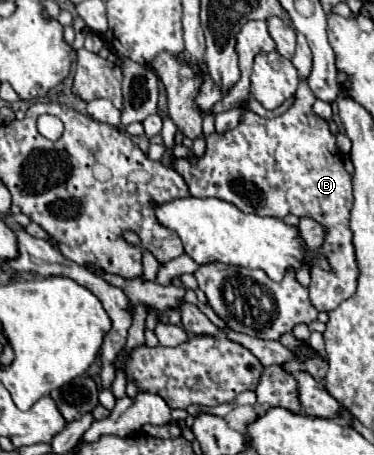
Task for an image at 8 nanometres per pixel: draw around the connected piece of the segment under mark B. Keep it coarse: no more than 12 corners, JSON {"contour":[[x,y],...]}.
{"contour":[[300,83],[290,109],[246,109],[206,155],[176,159],[190,195],[326,225],[310,303],[356,287],[352,177]]}

